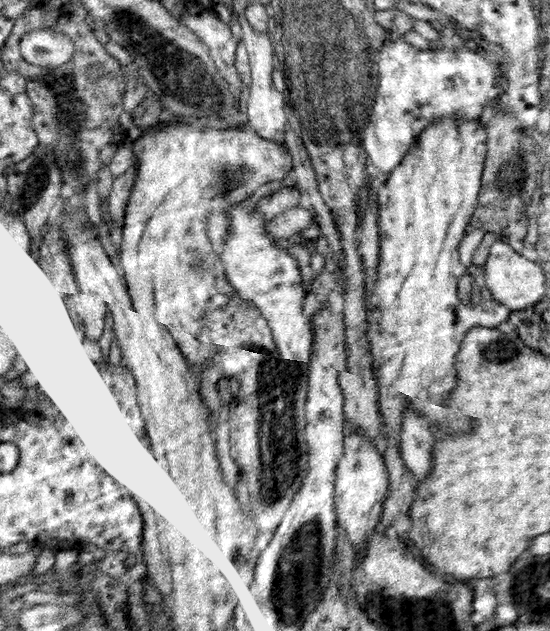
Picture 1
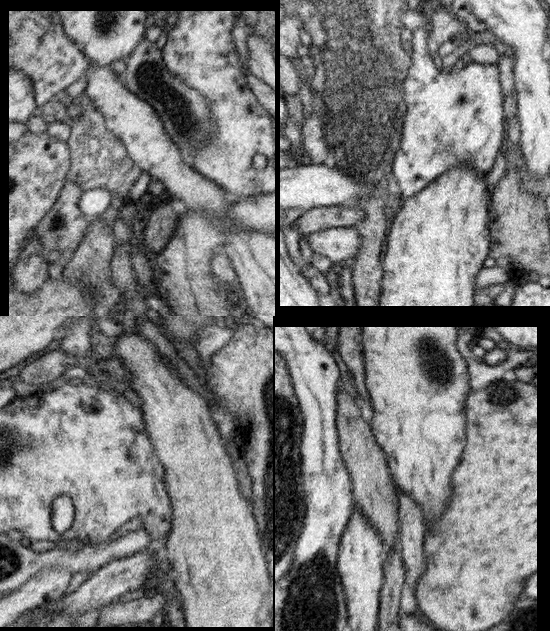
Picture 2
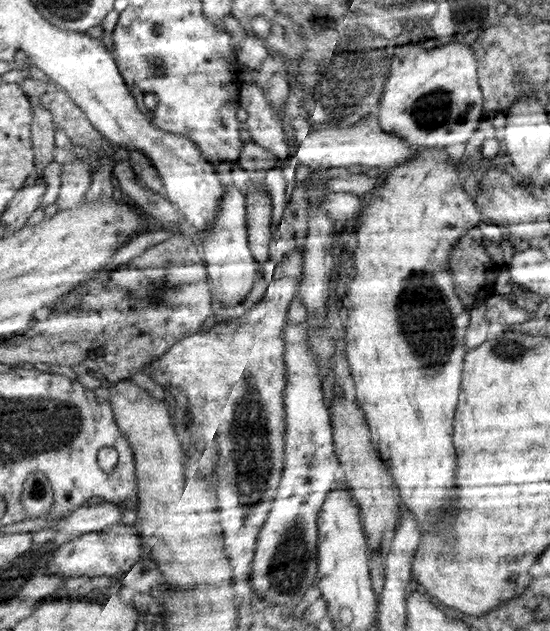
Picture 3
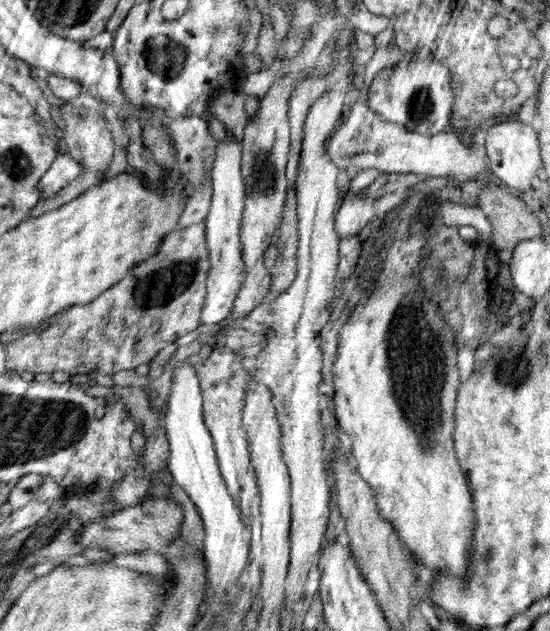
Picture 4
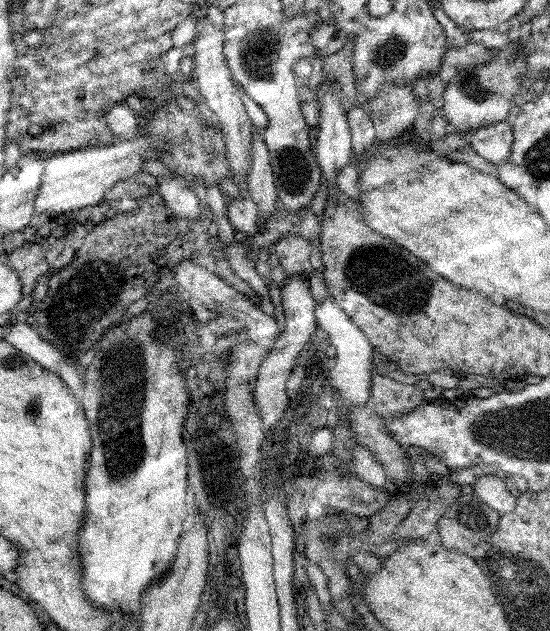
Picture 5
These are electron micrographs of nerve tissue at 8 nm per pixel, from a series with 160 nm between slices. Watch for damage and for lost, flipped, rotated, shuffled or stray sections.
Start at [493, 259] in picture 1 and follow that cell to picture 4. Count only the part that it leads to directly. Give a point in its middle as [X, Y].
[535, 268]

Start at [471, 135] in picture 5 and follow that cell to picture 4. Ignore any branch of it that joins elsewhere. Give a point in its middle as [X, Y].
[65, 170]

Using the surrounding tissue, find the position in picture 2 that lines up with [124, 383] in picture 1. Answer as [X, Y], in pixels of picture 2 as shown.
[118, 407]

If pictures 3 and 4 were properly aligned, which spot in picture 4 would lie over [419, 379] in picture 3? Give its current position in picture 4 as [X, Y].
[409, 396]

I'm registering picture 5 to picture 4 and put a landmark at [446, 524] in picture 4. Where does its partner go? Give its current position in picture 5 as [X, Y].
[120, 520]

